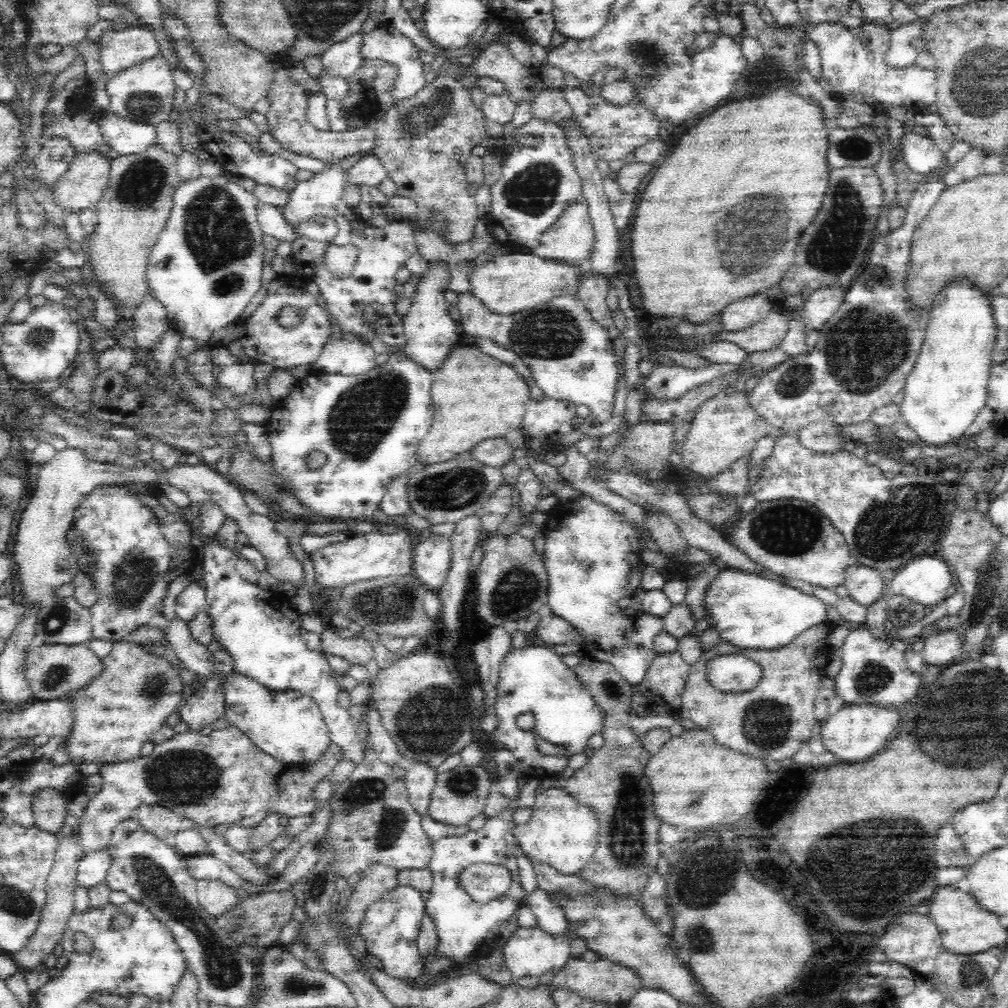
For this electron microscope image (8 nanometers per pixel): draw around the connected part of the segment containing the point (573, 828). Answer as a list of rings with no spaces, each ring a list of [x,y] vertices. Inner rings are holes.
[[[563,786],[539,789],[530,819],[513,825],[510,829],[512,842],[519,845],[531,861],[546,863],[566,875],[580,874],[590,862],[596,850],[599,824],[590,805],[581,804]]]

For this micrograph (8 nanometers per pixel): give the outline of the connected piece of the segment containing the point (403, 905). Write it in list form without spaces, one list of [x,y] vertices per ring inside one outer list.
[[[400,884],[367,906],[357,934],[366,942],[368,952],[380,959],[381,970],[391,978],[413,983],[423,974],[424,965],[417,944],[424,916],[425,902],[420,892]]]

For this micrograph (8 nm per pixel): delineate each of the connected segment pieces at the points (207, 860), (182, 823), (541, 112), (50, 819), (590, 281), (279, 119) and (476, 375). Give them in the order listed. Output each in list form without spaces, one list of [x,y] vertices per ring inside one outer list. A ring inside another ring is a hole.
[[[208,852],[195,856],[183,856],[182,863],[186,865],[186,871],[190,873],[190,877],[196,880],[221,880],[232,888],[246,888],[246,890],[251,888],[250,883],[240,879],[236,871],[232,871],[225,862]]]
[[[140,804],[133,814],[144,829],[167,842],[171,842],[177,832],[186,830],[191,823],[173,810],[156,804]]]
[[[546,89],[538,95],[538,98],[531,104],[532,119],[544,120],[558,124],[562,120],[570,119],[573,116],[571,107],[566,103],[563,89]]]
[[[42,788],[32,798],[35,826],[46,832],[58,831],[64,821],[67,798],[57,788]]]
[[[586,275],[581,280],[581,287],[578,298],[592,319],[604,328],[614,326],[612,311],[608,306],[606,297],[609,291],[609,279],[603,275]]]
[[[283,55],[278,59],[280,59],[280,67],[275,72],[272,86],[267,90],[267,96],[272,106],[266,113],[266,119],[268,119],[269,132],[282,145],[282,148],[328,163],[338,163],[342,158],[354,156],[354,154],[370,154],[374,146],[373,126],[334,132],[329,128],[324,129],[308,122],[306,110],[310,95],[304,87],[298,87],[296,83],[290,81],[288,66],[292,60],[283,60]]]
[[[464,341],[445,360],[443,367],[433,374],[431,401],[434,402],[433,421],[418,448],[418,461],[427,465],[457,460],[463,452],[469,452],[479,442],[490,438],[504,438],[508,432],[521,428],[523,416],[530,400],[530,389],[526,381],[510,366],[490,356],[476,344]]]

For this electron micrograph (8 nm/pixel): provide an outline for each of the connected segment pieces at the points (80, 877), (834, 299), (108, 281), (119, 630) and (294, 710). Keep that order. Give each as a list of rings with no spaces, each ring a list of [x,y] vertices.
[[[108,848],[87,852],[78,865],[77,884],[90,888],[94,884],[105,882],[111,864],[112,856]]]
[[[824,287],[810,294],[801,308],[806,325],[819,331],[840,308],[845,293],[842,287]]]
[[[156,143],[149,146],[144,152],[114,156],[108,186],[96,204],[96,228],[88,235],[88,244],[84,250],[88,252],[94,278],[100,282],[100,291],[106,293],[118,308],[136,310],[150,297],[146,269],[158,237],[166,228],[173,205],[174,191],[180,182],[176,160],[174,155],[168,154]]]
[[[103,485],[90,492],[74,514],[74,525],[78,529],[80,546],[89,546],[95,552],[95,571],[91,574],[92,581],[98,589],[98,601],[91,606],[91,640],[116,642],[125,639],[134,628],[148,624],[162,604],[167,594],[166,570],[170,566],[171,546],[161,534],[159,522],[153,511],[130,490],[114,485]]]
[[[232,672],[225,680],[225,715],[230,725],[238,728],[254,746],[283,763],[314,764],[332,744],[324,717],[310,695],[286,689],[270,690],[260,683]]]

